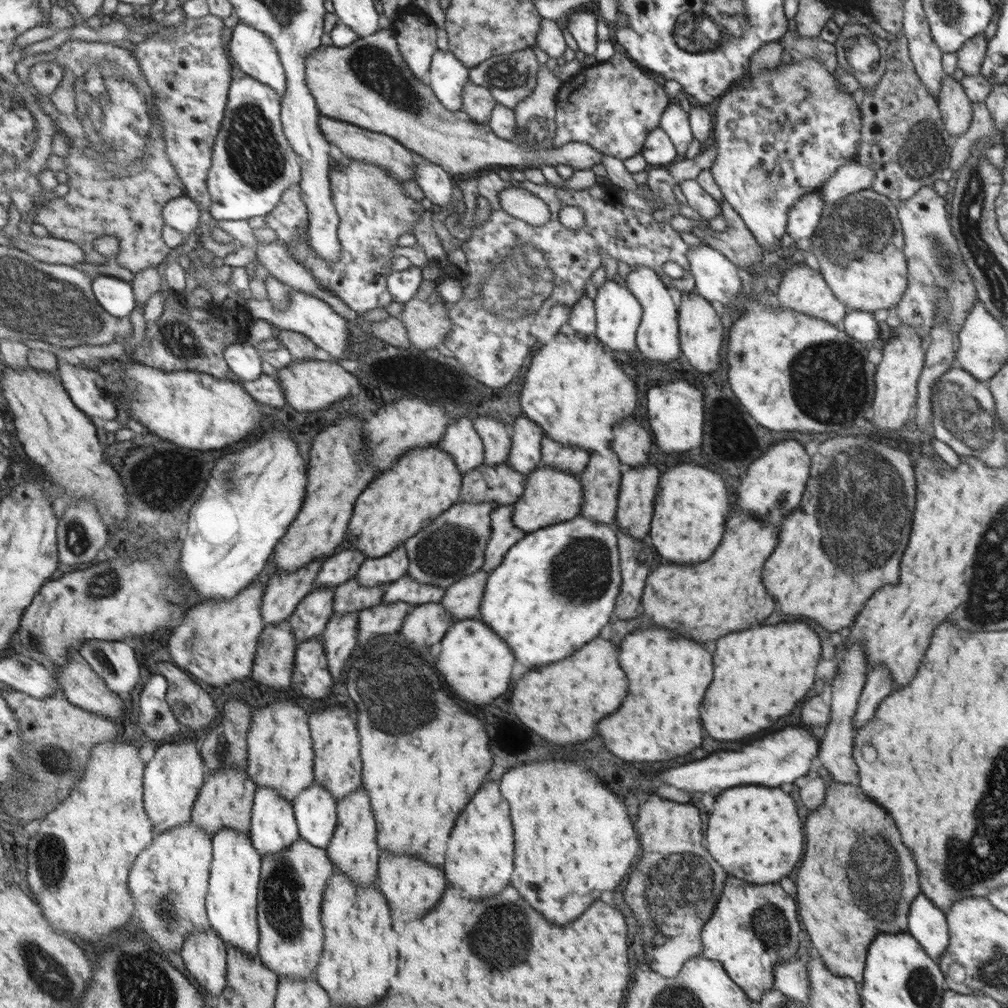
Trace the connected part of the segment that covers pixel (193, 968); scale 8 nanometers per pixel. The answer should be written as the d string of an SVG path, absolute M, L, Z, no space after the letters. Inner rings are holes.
M214 928L206 933L192 933L182 948L182 956L188 971L200 982L200 986L204 986L206 992L210 994L222 997L229 983L229 949L220 933Z

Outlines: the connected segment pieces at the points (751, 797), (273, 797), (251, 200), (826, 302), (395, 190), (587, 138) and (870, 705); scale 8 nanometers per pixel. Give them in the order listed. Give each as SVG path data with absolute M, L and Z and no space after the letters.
M738 786L720 794L708 816L708 850L736 878L757 885L778 882L794 870L804 852L802 820L794 800L780 788L764 786Z
M259 787L250 833L264 857L292 848L303 836L295 803L274 787Z
M235 71L231 104L208 179L214 201L212 216L221 221L275 214L284 193L302 181L303 163L285 131L281 94L267 83Z
M801 258L798 259L795 265L785 271L779 286L780 289L777 296L779 298L779 305L782 308L824 319L826 322L839 327L840 330L843 330L847 314L853 311L844 302L840 302L836 298L836 295L830 288L830 284L823 277L820 270L812 269Z
M339 154L339 168L333 168L331 176L335 192L337 211L341 216L339 237L342 246L342 256L338 262L330 262L316 254L311 242L311 236L296 236L290 252L296 261L301 262L323 282L336 297L350 304L360 316L374 308L384 308L392 300L388 293L387 276L392 270L394 260L392 248L402 234L413 234L412 225L418 222L427 212L420 202L404 195L402 184L404 180L394 178L383 168L366 164L358 159L352 159Z
M617 48L607 61L585 66L568 83L561 84L556 94L557 129L552 146L558 149L572 142L584 143L620 160L643 153L648 134L660 127L668 96L632 61Z
M882 665L876 666L867 674L858 706L853 716L853 730L863 727L870 718L874 718L874 712L882 698L886 698L892 692L892 676Z

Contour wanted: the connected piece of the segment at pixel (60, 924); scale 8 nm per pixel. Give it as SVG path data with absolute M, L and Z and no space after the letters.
M123 737L118 741L103 742L102 745L94 750L91 764L87 768L88 774L85 774L86 780L84 780L84 784L76 786L76 790L72 792L72 796L58 810L54 810L54 812L46 816L46 820L42 820L41 829L33 837L34 840L29 843L30 846L28 846L30 852L30 874L28 874L28 880L32 884L32 892L34 892L37 900L40 901L41 906L44 908L43 911L46 918L62 934L70 936L70 932L72 932L72 936L78 936L78 938L84 938L84 940L90 940L90 942L106 940L110 934L114 934L118 928L124 928L132 920L132 916L136 912L136 904L134 904L134 898L132 898L132 892L130 892L130 872L132 872L136 860L139 860L143 852L154 842L157 834L154 821L147 811L145 802L146 762L140 756L140 748L128 744L128 740L126 737Z

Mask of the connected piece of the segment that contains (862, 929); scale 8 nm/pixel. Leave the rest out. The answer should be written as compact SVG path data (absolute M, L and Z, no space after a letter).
M833 782L826 789L822 804L808 813L806 830L808 858L804 858L800 874L796 874L796 898L800 902L800 918L804 918L804 926L808 926L808 936L816 946L815 953L821 956L831 974L852 978L860 985L864 981L870 942L876 932L908 932L907 916L910 905L922 892L921 886L918 886L916 862L912 858L912 852L900 840L900 832L892 816L884 808L868 800L858 785Z

